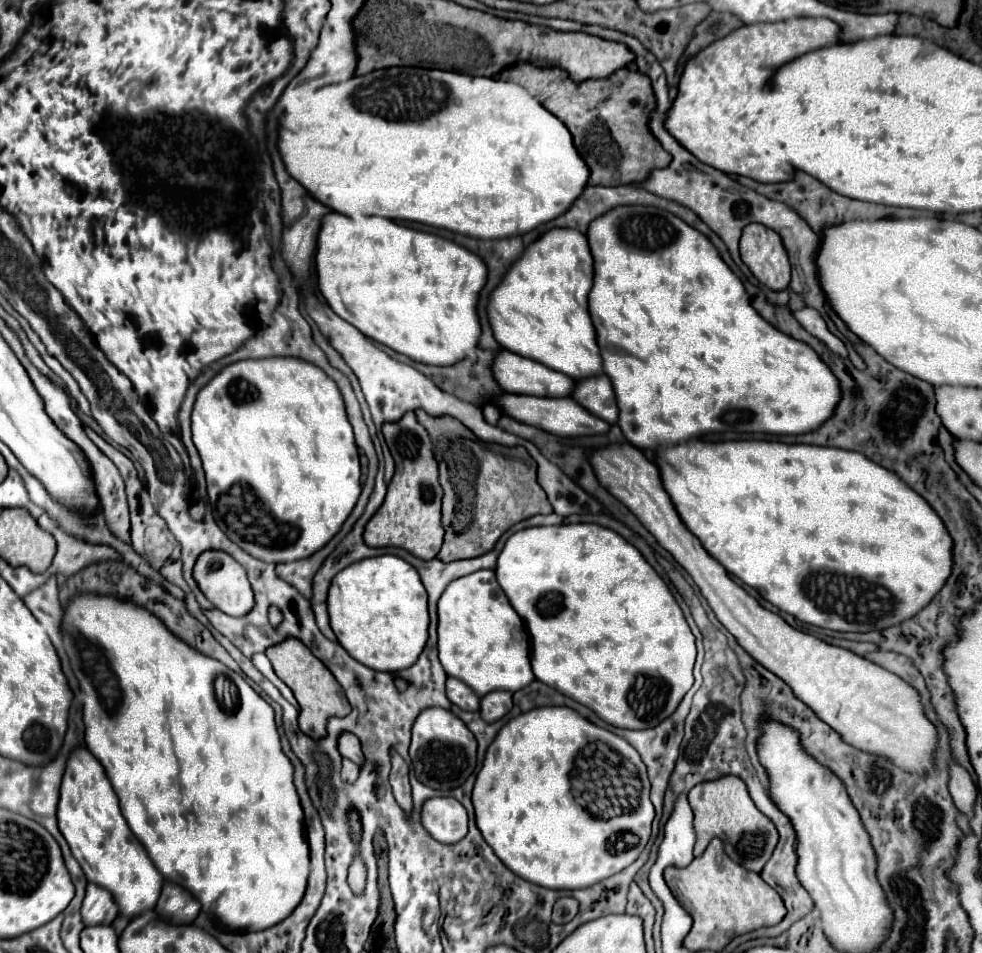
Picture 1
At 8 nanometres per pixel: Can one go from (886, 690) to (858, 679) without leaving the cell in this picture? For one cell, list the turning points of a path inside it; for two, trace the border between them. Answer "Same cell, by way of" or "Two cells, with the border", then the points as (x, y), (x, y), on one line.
Same cell, by way of (873, 680)

